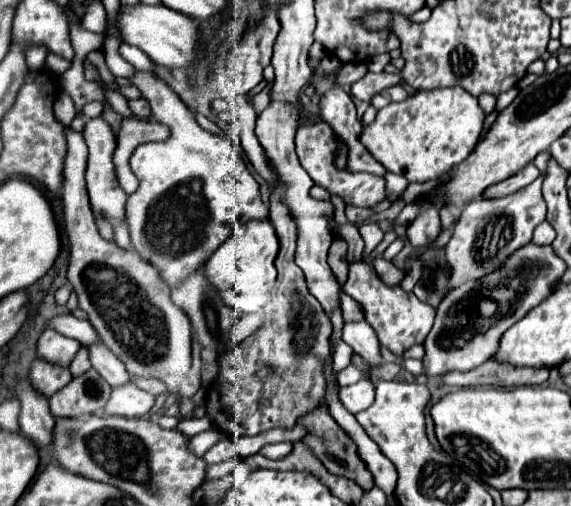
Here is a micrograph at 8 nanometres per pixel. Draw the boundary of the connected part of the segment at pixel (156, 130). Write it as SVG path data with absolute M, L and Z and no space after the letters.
M125 119L121 131L117 135L117 151L113 154L113 162L117 169L117 177L123 185L127 195L135 193L139 183L129 167L129 157L137 145L147 141L165 141L169 137L169 129L159 125L159 121L139 121L139 119Z

